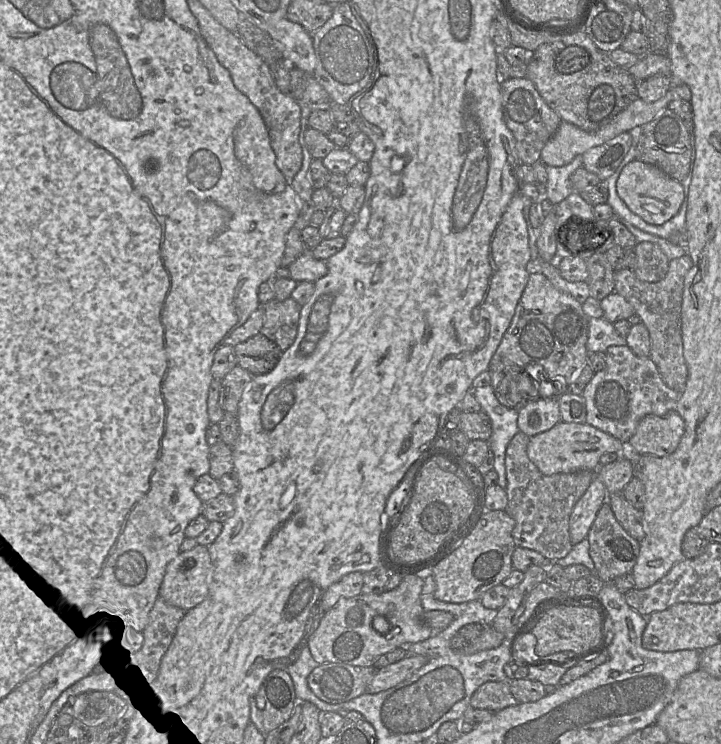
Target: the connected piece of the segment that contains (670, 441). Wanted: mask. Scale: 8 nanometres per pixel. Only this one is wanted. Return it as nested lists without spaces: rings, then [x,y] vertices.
[[[676,412],[663,416],[649,414],[639,423],[629,444],[640,454],[665,457],[678,447],[685,432],[685,422]]]

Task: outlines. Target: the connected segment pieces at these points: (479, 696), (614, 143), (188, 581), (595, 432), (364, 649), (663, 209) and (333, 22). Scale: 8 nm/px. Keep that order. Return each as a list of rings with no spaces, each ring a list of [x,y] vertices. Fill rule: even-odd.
[[[486,682],[473,693],[470,707],[498,712],[518,703],[507,682]]]
[[[624,132],[608,142],[589,149],[582,155],[583,167],[603,182],[618,168],[632,144],[630,132]]]
[[[197,545],[189,551],[180,552],[166,567],[164,578],[159,590],[159,596],[168,604],[188,611],[200,604],[208,595],[210,555],[206,546]]]
[[[560,421],[551,429],[530,437],[527,455],[541,473],[551,476],[578,471],[598,471],[600,457],[608,452],[621,452],[623,446],[624,443],[617,438],[587,423]]]
[[[417,575],[402,578],[398,587],[380,594],[364,594],[352,598],[340,598],[323,614],[317,628],[307,639],[307,647],[319,664],[347,664],[355,667],[370,667],[383,654],[409,644],[422,642],[434,631],[422,622],[425,612],[421,605],[424,580]],[[375,616],[385,617],[390,630],[386,634],[376,632],[372,626]]]
[[[633,160],[621,171],[616,182],[617,193],[627,207],[645,222],[661,225],[674,217],[680,210],[684,199],[684,187],[660,168]]]
[[[349,3],[335,4],[331,18],[312,34],[316,55],[314,77],[338,104],[348,105],[375,78],[379,58],[375,43],[354,16]]]

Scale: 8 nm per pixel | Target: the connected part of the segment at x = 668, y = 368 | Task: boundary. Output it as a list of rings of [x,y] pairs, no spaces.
[[[685,254],[669,262],[666,276],[658,282],[641,281],[634,271],[628,269],[621,269],[614,273],[614,292],[632,305],[635,314],[647,327],[651,339],[650,358],[656,364],[665,384],[679,393],[685,390],[688,379],[688,367],[683,355],[681,311],[684,280],[691,267],[692,259]]]

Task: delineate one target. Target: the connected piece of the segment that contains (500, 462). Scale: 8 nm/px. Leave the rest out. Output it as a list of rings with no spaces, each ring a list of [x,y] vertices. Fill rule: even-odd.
[[[491,385],[476,388],[473,395],[491,421],[492,433],[488,446],[494,456],[493,470],[497,473],[497,485],[506,488],[505,453],[511,439],[520,432],[517,420],[518,411],[499,403]]]

